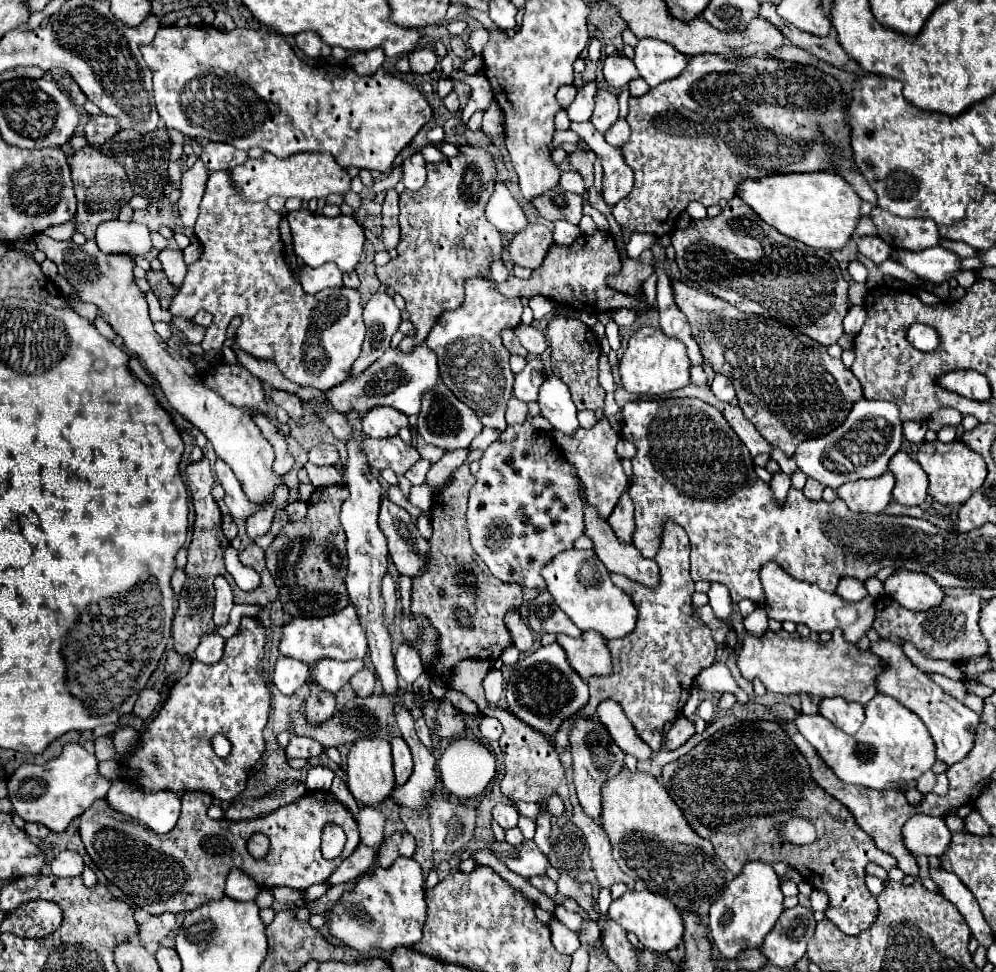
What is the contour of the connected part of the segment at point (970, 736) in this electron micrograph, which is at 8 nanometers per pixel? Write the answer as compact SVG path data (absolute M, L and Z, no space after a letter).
M882 640L882 642L872 642L870 648L876 656L880 656L886 662L886 670L878 678L878 692L888 694L902 702L908 710L920 716L920 720L926 724L934 744L936 744L936 760L942 760L948 768L956 762L960 762L974 744L976 738L976 728L980 724L980 716L970 710L968 706L960 704L954 696L944 692L938 684L934 684L922 670L918 670L902 652L902 648L894 642Z

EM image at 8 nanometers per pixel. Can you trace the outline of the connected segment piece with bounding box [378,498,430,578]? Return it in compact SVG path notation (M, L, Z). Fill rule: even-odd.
M384 498L378 524L388 538L388 550L398 572L408 578L420 576L428 564L430 542L420 536L410 514Z

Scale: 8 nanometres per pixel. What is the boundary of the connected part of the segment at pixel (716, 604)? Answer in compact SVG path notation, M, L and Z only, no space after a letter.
M716 582L716 584L710 586L708 596L710 596L710 606L712 606L716 618L720 622L724 622L726 626L732 626L732 620L730 620L730 616L732 616L732 598L730 598L728 588L724 584Z

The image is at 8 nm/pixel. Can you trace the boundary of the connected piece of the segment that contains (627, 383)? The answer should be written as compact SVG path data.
M642 326L628 340L628 348L620 358L620 382L624 390L642 396L660 396L678 390L690 382L690 360L680 340L668 338L660 328Z

